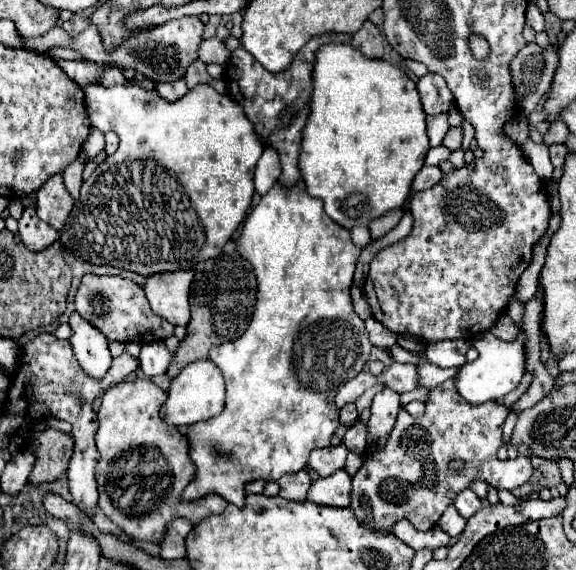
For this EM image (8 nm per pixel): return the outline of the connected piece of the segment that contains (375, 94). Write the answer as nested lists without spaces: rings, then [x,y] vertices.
[[[325,44],[321,46],[319,54],[317,54],[317,62],[315,62],[315,72],[313,72],[313,100],[309,102],[311,112],[309,112],[309,120],[307,126],[303,130],[303,144],[301,144],[301,156],[299,156],[299,170],[301,176],[305,180],[307,192],[315,198],[321,198],[325,202],[325,212],[329,214],[331,220],[335,220],[339,226],[351,230],[355,226],[369,226],[373,220],[385,216],[387,212],[393,212],[397,208],[403,208],[411,196],[411,184],[413,178],[417,176],[417,172],[423,168],[425,164],[425,154],[429,152],[429,138],[427,138],[427,124],[425,124],[425,112],[421,106],[421,98],[417,94],[415,82],[405,74],[405,70],[401,70],[395,64],[383,62],[383,60],[369,60],[365,58],[361,52],[357,52],[355,48],[347,46],[347,44]]]

